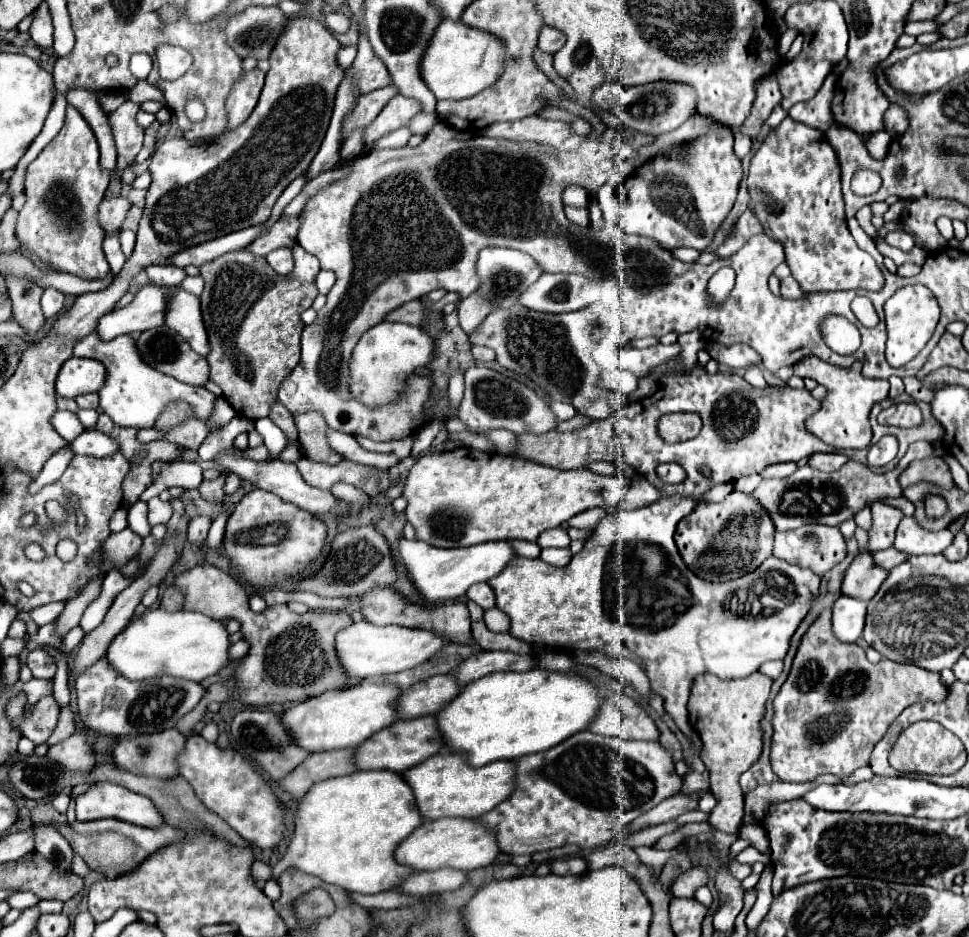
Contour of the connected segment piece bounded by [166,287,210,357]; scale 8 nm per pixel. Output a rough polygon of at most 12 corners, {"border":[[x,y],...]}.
{"border":[[172,289],[166,325],[196,353],[210,353],[196,295]]}

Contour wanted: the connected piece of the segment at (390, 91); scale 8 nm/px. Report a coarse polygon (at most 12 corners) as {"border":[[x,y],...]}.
{"border":[[394,85],[360,95],[344,137],[366,127],[394,95]]}

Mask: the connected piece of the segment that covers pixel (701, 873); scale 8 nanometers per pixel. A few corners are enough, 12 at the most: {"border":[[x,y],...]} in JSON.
{"border":[[702,867],[688,869],[674,885],[676,897],[692,899],[696,889],[708,885]]}

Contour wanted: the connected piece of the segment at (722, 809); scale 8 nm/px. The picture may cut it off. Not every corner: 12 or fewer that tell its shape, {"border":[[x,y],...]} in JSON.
{"border":[[704,673],[688,721],[718,805],[710,823],[736,835],[738,777],[762,753],[772,679]]}

